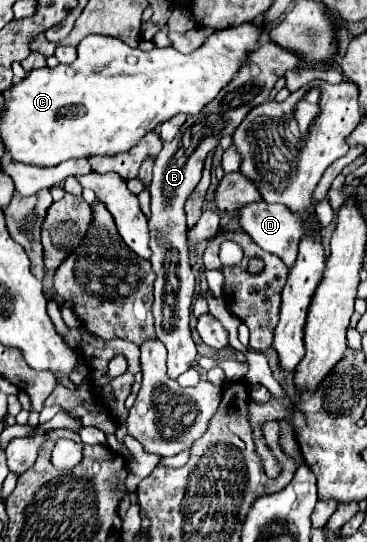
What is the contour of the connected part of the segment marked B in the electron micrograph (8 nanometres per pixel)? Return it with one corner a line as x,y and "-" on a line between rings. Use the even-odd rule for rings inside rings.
269,38
249,54
247,62
241,66
237,76
219,92
219,96
205,106
203,114
189,116
187,122
179,128
171,142
163,142
161,154
155,158
153,180
149,184
151,192
151,218
149,218
149,234
151,234
151,266
157,274
155,280
155,300
153,300
153,316
155,316
155,332
157,338
167,348
167,374
169,378
179,378
185,370
189,370
195,362
197,350
191,338
189,316
191,302
195,292
195,276
189,264
189,246
187,246
187,224
185,224
185,202
201,180
203,160
223,136
231,136
233,130
241,124
247,112
269,100
269,92
275,86
277,78
289,70
301,68
303,58
295,52
273,44

